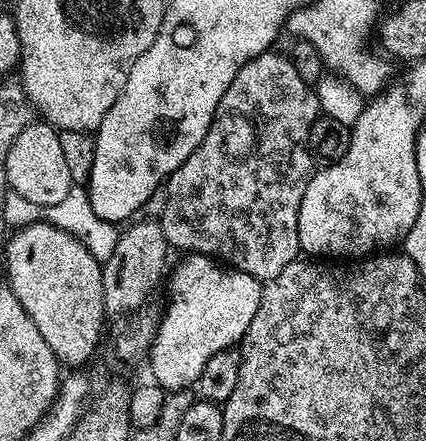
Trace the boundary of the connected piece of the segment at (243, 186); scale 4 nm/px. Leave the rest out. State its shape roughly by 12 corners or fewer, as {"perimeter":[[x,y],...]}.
{"perimeter":[[290,56],[237,71],[173,171],[168,246],[272,281],[321,115]]}

